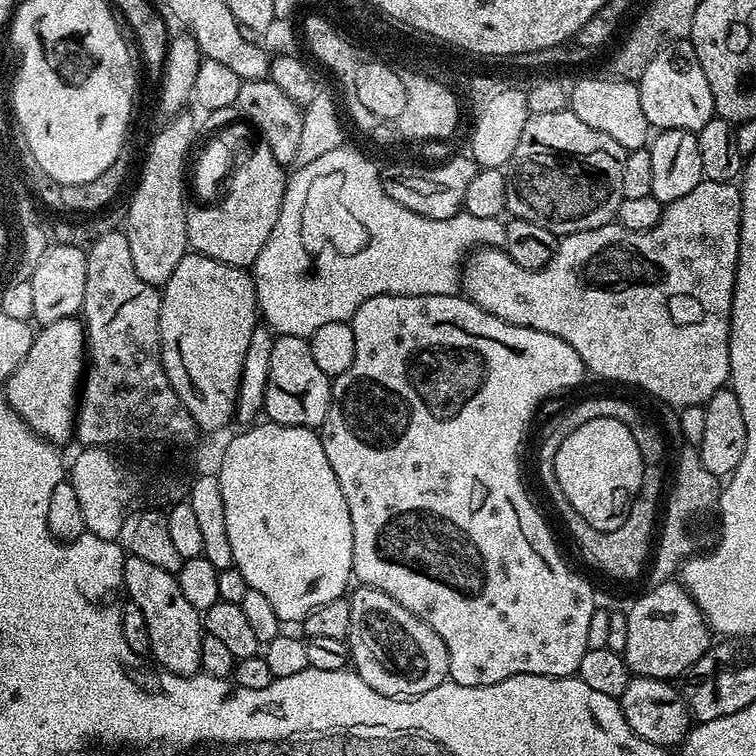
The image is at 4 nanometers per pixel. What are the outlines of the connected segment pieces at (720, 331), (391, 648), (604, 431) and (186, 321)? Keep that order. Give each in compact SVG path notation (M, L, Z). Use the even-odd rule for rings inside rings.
M703 179L698 186L694 186L694 190L690 190L690 194L686 194L686 198L678 198L674 202L664 205L664 212L650 230L645 232L635 232L634 230L626 230L620 223L613 222L603 224L601 228L594 230L582 230L575 232L569 236L559 237L556 245L556 253L554 258L550 258L550 262L546 266L542 266L538 270L530 270L518 266L518 262L511 260L500 246L481 246L468 253L461 269L460 269L460 288L463 295L470 302L474 302L482 310L486 310L486 314L494 314L494 318L502 318L502 322L510 322L514 326L526 326L530 330L542 330L542 334L554 334L558 338L562 338L562 342L566 342L570 346L574 346L574 350L578 354L578 358L582 358L585 369L589 373L592 372L596 376L601 376L604 380L617 380L620 384L633 384L636 388L641 388L644 392L649 392L652 396L657 396L660 400L665 400L668 404L673 404L676 410L682 408L695 408L707 404L708 400L716 391L725 387L729 383L732 371L730 370L730 322L732 321L732 299L734 298L734 278L736 277L736 267L738 266L738 246L740 245L740 219L742 218L742 202L740 201L740 190L735 183L723 184L722 182L714 182L713 180Z
M357 587L357 592L353 591L347 597L350 606L350 630L346 637L346 643L350 653L351 667L366 682L366 686L373 688L378 694L383 696L395 696L397 698L411 698L426 694L426 690L434 690L434 686L445 683L449 679L448 675L448 651L434 634L434 630L426 622L422 622L406 606L394 602L390 594L386 594L377 588Z
M600 417L568 432L558 446L554 459L554 472L562 494L582 518L602 531L613 531L626 522L631 503L642 485L645 463L634 434L618 418Z
M191 250L184 253L182 262L170 274L160 292L160 357L174 386L174 394L190 410L197 429L212 432L215 428L224 428L233 423L236 415L238 386L242 378L242 358L250 347L250 334L258 323L256 307L256 283L248 268L235 268L226 262L206 258L201 252Z

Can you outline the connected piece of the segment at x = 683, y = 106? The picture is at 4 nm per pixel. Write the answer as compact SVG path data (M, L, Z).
M678 40L658 50L638 83L642 114L646 114L646 122L653 129L698 133L714 118L714 94L710 94L710 82L706 82L706 74L702 74L702 66L698 66L698 58L688 40Z

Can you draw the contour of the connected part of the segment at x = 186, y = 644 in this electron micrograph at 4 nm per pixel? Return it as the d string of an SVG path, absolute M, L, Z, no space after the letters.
M131 554L124 557L124 591L127 599L142 610L146 630L150 630L150 656L163 671L179 676L200 672L202 658L202 614L182 594L175 575Z

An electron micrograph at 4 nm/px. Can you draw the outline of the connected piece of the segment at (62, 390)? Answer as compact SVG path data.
M62 318L58 322L43 325L33 335L30 354L22 358L22 366L14 370L8 383L3 385L2 392L8 398L8 405L45 440L71 441L78 415L78 393L85 372L84 325L76 318Z

